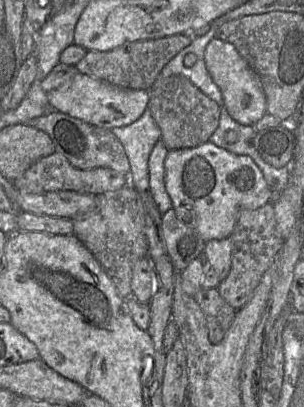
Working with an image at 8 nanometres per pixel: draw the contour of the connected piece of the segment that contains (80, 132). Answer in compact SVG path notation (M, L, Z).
M49 111L41 117L26 122L25 125L46 133L54 145L55 152L63 155L77 169L108 168L129 175L128 158L122 144L111 130L87 124L77 118L56 111Z

